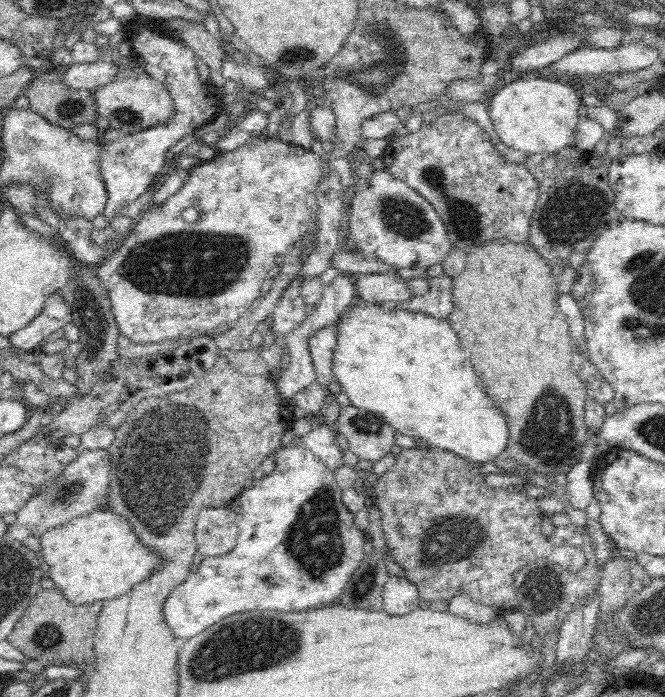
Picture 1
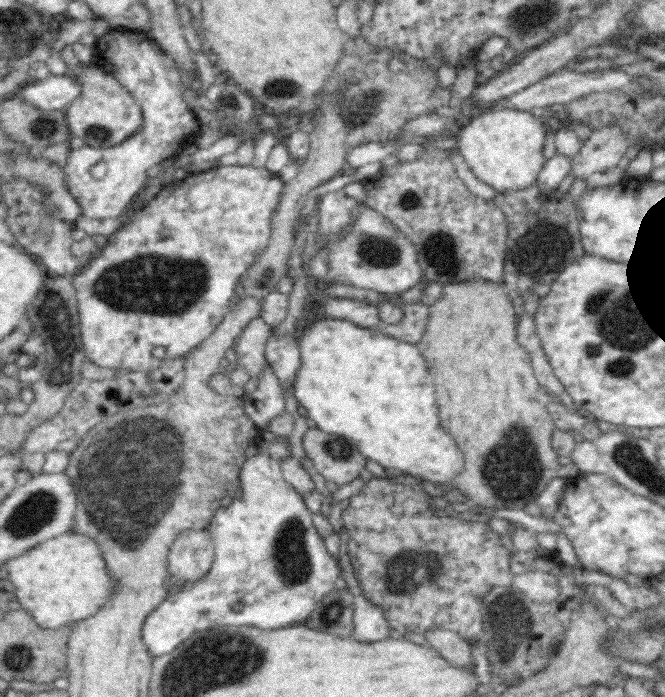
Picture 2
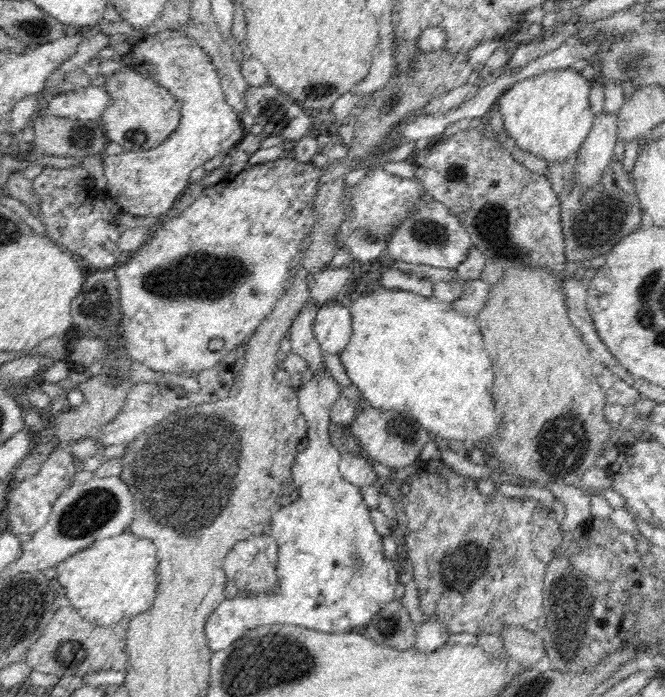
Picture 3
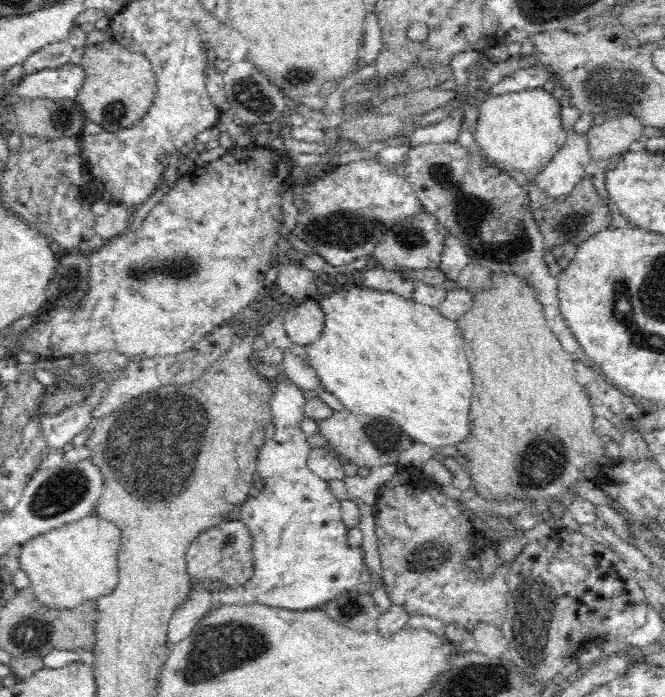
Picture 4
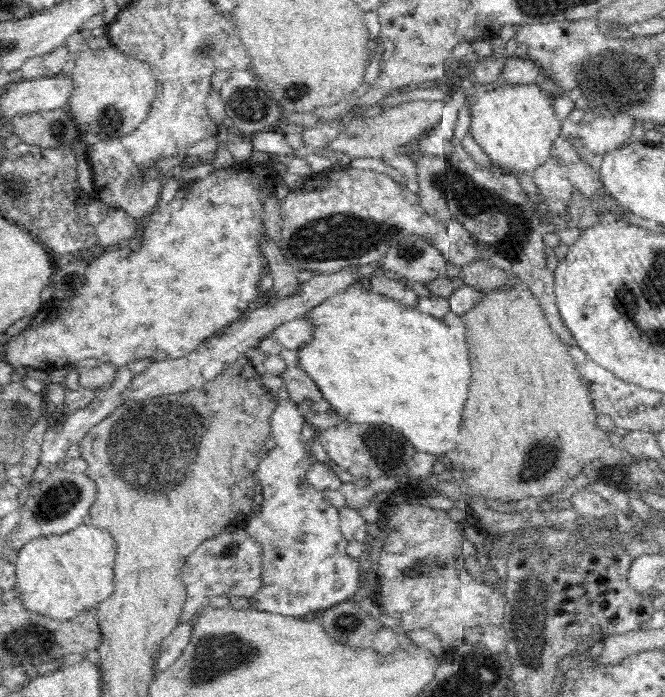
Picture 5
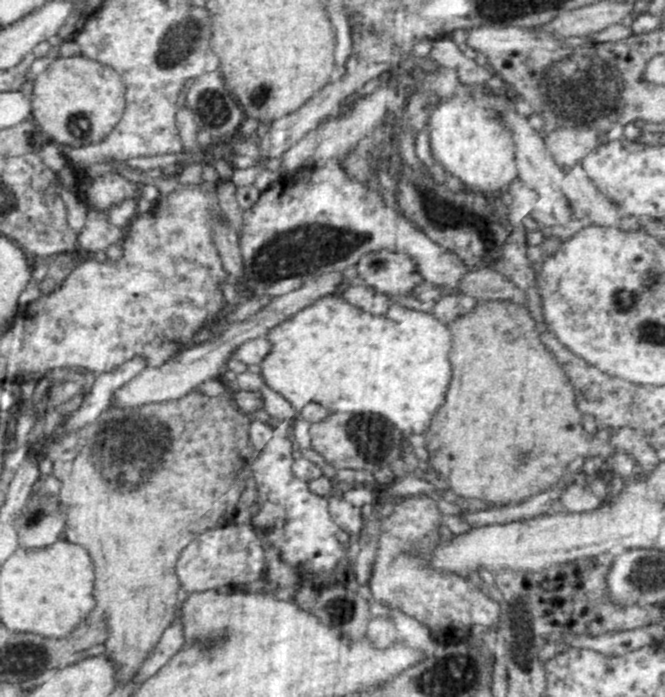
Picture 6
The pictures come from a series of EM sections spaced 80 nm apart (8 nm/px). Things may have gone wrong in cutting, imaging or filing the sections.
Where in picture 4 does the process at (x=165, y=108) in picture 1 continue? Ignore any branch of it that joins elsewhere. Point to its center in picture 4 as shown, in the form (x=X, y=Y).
(x=121, y=87)

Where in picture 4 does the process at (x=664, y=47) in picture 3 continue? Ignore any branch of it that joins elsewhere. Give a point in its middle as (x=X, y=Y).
(x=602, y=75)

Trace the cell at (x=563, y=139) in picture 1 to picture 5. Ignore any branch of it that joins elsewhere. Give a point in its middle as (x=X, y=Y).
(x=516, y=127)

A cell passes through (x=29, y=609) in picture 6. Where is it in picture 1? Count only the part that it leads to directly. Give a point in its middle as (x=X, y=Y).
(x=96, y=557)

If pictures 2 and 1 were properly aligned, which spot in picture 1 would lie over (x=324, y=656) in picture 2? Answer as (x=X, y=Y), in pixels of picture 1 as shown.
(x=351, y=638)

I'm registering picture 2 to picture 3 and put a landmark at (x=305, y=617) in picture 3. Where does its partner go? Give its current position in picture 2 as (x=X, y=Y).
(x=244, y=614)

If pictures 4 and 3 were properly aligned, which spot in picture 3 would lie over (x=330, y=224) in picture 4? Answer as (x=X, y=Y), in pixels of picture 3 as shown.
(x=349, y=227)

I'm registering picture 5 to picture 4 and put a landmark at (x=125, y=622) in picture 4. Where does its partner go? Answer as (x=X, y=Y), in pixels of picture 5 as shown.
(x=125, y=630)

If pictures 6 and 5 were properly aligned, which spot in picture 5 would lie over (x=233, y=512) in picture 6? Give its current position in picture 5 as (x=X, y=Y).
(x=243, y=521)

